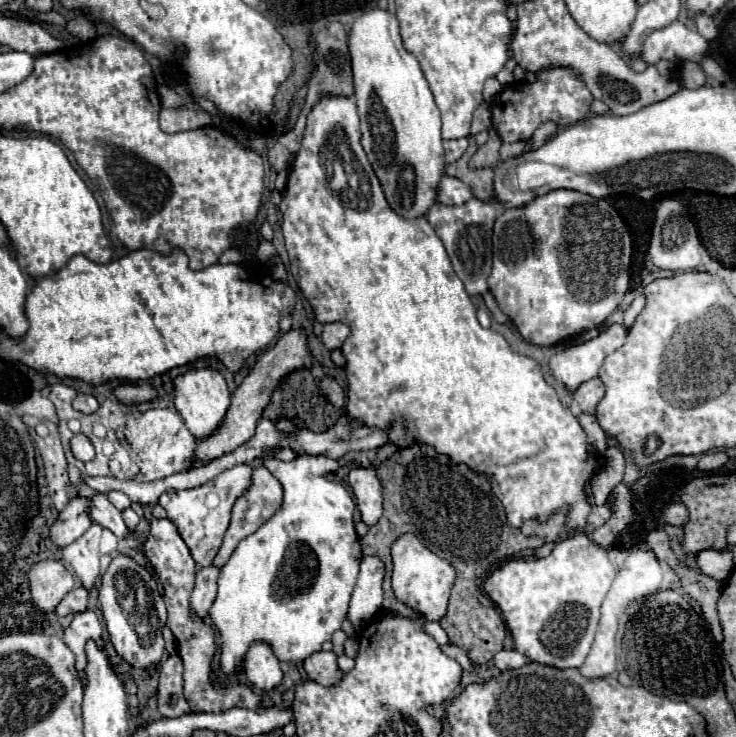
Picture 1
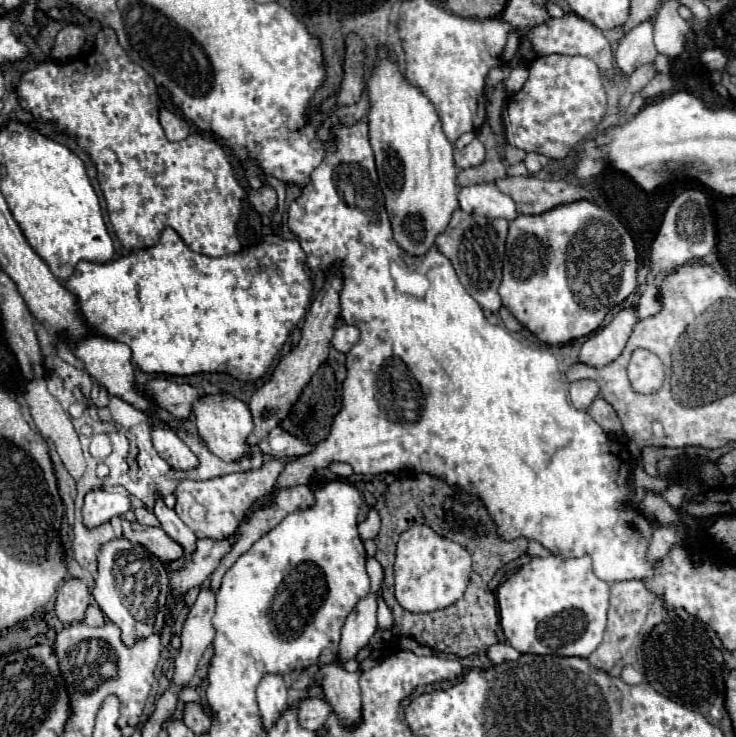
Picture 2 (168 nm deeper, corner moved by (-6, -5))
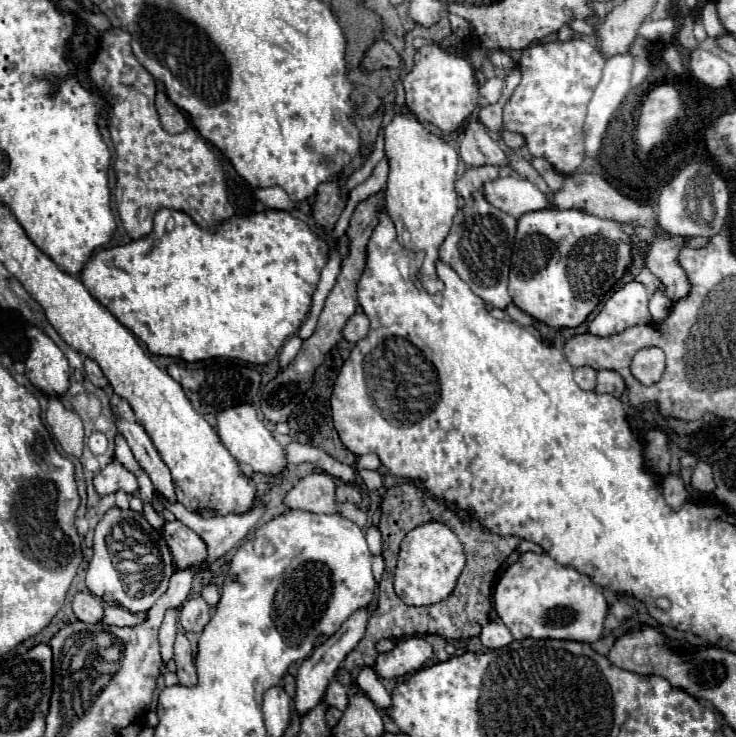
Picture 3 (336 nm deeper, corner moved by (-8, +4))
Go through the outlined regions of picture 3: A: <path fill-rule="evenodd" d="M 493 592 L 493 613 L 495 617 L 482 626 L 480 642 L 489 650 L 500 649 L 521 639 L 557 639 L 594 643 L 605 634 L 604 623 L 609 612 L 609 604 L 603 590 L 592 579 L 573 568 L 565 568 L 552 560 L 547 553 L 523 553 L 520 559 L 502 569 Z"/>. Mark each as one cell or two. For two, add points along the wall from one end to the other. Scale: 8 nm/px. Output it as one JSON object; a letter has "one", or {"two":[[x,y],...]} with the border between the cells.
{"A":{"two":[[495,617],[509,630],[513,639]]}}

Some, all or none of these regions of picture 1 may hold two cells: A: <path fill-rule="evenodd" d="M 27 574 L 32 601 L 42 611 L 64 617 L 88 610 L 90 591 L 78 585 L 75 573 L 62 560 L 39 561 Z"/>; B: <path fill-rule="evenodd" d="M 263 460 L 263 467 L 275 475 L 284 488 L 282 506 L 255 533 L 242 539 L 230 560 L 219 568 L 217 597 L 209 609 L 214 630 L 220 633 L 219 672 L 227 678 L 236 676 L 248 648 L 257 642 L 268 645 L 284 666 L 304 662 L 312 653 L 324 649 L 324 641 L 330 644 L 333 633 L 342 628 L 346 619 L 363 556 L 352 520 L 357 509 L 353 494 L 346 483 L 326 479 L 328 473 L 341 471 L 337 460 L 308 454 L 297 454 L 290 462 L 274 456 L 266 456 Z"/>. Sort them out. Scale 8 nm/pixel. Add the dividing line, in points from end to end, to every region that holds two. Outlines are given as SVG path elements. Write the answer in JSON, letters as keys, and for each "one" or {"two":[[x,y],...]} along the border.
{"A":{"two":[[78,585],[55,607],[55,611]]},"B":"one"}

